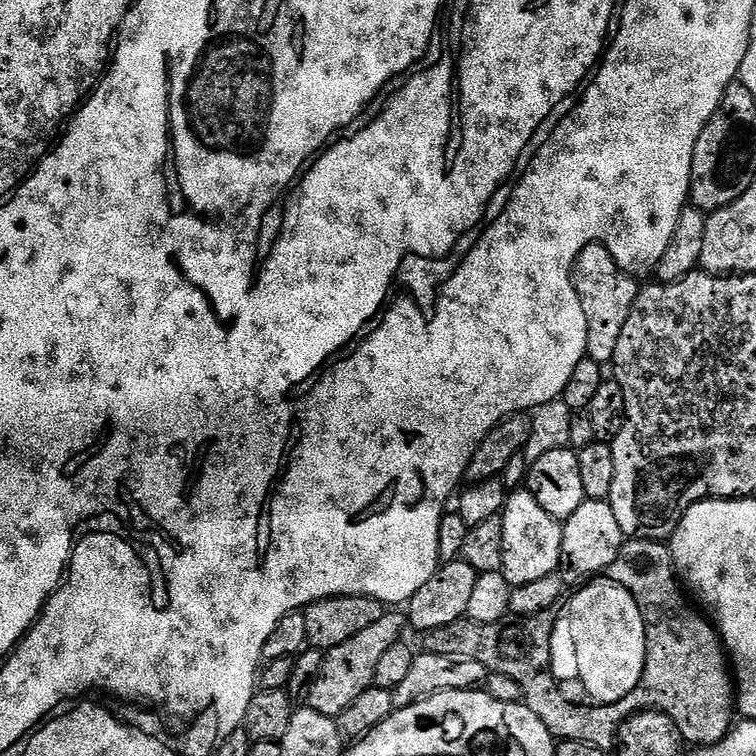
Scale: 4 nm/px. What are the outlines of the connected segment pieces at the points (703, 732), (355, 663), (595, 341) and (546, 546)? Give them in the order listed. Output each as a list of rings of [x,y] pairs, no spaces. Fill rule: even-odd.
[[[629,539],[622,546],[616,561],[609,566],[607,575],[612,578],[624,576],[622,585],[633,595],[638,609],[641,610],[642,618],[645,620],[645,669],[642,670],[641,681],[638,682],[637,688],[627,694],[622,701],[587,708],[584,704],[571,704],[560,693],[561,685],[557,683],[554,674],[551,673],[550,664],[550,638],[558,615],[556,608],[542,610],[542,614],[537,616],[509,614],[503,620],[486,622],[485,624],[479,624],[465,618],[450,626],[442,626],[438,630],[427,633],[423,637],[423,651],[430,654],[450,654],[461,658],[474,658],[474,662],[482,662],[482,666],[486,666],[489,673],[497,672],[498,674],[506,674],[506,678],[514,678],[514,682],[518,682],[518,686],[522,686],[523,704],[544,723],[546,730],[557,741],[577,740],[578,742],[586,742],[595,748],[615,749],[618,744],[620,728],[629,718],[638,712],[665,712],[674,722],[674,726],[678,726],[680,735],[689,745],[716,744],[734,727],[734,719],[732,720],[732,712],[734,716],[734,676],[730,671],[730,661],[719,632],[695,607],[692,609],[688,605],[689,597],[682,591],[681,581],[674,571],[671,547],[659,540]]]
[[[388,610],[382,618],[378,618],[378,622],[374,622],[359,634],[354,634],[354,638],[342,642],[342,646],[327,649],[324,652],[322,671],[308,695],[307,707],[318,710],[318,714],[333,718],[340,716],[342,710],[346,710],[346,706],[350,706],[350,702],[354,702],[354,698],[362,694],[362,690],[373,687],[378,662],[385,656],[386,650],[390,650],[390,646],[401,643],[403,636],[400,635],[403,634],[404,628],[406,629],[405,613],[400,610]]]
[[[598,243],[591,244],[590,246],[586,246],[582,250],[582,254],[578,254],[578,258],[576,259],[576,264],[575,266],[573,266],[572,272],[578,272],[578,278],[580,278],[580,280],[578,280],[578,278],[572,278],[572,284],[576,287],[578,292],[582,292],[582,296],[584,296],[584,298],[578,298],[578,302],[582,302],[582,314],[586,314],[586,346],[588,347],[587,359],[593,360],[594,362],[598,362],[602,366],[611,365],[612,359],[614,358],[614,350],[618,350],[618,337],[622,335],[622,326],[626,326],[626,318],[630,318],[630,314],[632,313],[632,307],[634,306],[634,298],[636,297],[637,294],[640,293],[641,285],[638,283],[637,277],[631,276],[628,272],[623,272],[623,274],[618,274],[618,270],[614,270],[614,258],[610,254],[610,250],[609,249],[602,250],[602,244],[598,244]],[[594,260],[596,260],[596,264],[606,264],[606,270],[600,270],[600,268],[596,268],[596,270],[592,270],[592,272],[590,272],[590,276],[592,276],[592,278],[588,280],[588,262],[592,264]],[[582,278],[586,278],[586,280],[588,280],[588,282],[592,282],[592,284],[596,282],[596,288],[594,288],[594,306],[590,306],[590,308],[588,308],[588,282],[582,282]]]
[[[516,490],[504,503],[502,513],[502,546],[504,547],[504,567],[502,569],[506,582],[513,588],[537,578],[546,578],[546,574],[557,571],[562,554],[562,534],[564,525],[555,520],[527,490]]]

